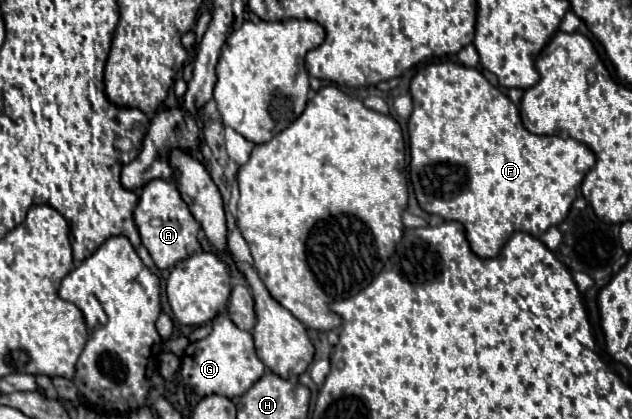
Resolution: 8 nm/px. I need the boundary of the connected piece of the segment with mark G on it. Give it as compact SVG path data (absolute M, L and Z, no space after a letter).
M226 315L212 319L212 333L200 341L194 341L186 347L180 359L180 375L184 369L184 383L194 389L200 397L206 395L224 395L228 399L240 397L246 393L262 375L264 363L258 359L252 335L238 329Z

